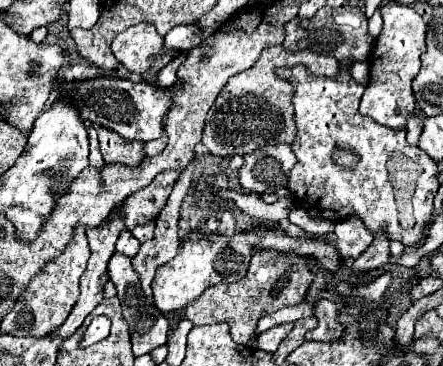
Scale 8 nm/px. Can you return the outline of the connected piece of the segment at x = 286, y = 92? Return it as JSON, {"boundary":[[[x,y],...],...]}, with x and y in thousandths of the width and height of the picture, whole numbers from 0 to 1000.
{"boundary":[[[607,123],[607,134],[589,139],[589,156],[571,183],[549,199],[526,205],[499,254],[485,270],[481,298],[472,298],[472,320],[463,325],[458,380],[454,391],[472,407],[476,423],[521,429],[521,423],[553,423],[594,396],[625,396],[648,391],[657,396],[666,380],[666,331],[661,331],[661,238],[657,227],[630,216],[616,194],[621,183],[661,183],[684,172],[702,189],[707,205],[720,210],[756,210],[765,199],[765,172],[756,156],[716,150],[707,139],[675,139],[657,145],[639,134],[639,123]]]}

